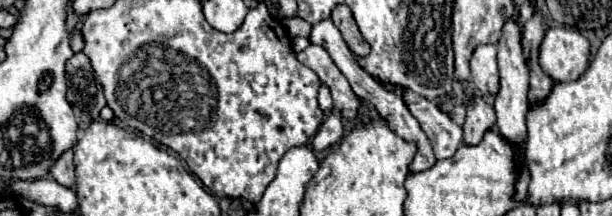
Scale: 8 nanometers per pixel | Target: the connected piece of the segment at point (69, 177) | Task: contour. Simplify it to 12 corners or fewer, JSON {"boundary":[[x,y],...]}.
{"boundary":[[72,150],[54,162],[50,176],[72,188],[76,184]]}

